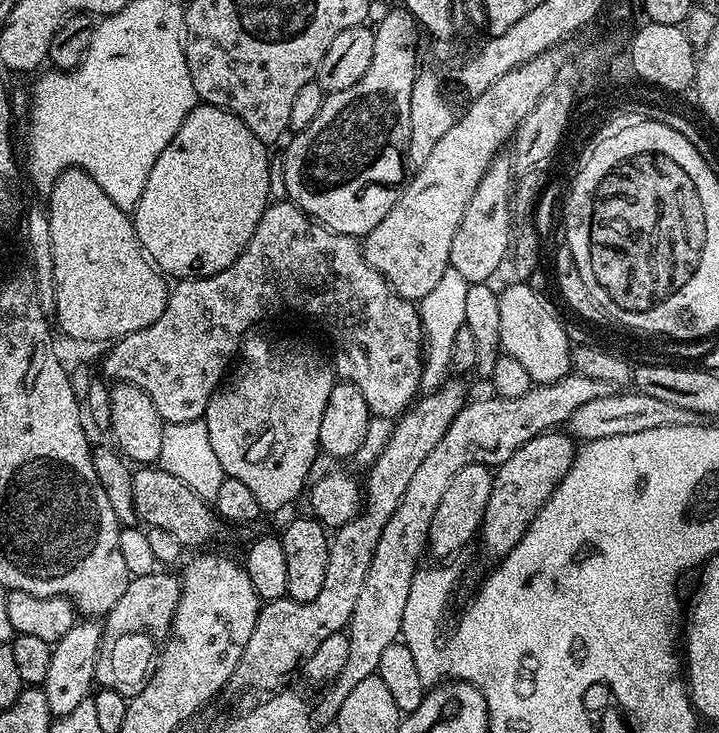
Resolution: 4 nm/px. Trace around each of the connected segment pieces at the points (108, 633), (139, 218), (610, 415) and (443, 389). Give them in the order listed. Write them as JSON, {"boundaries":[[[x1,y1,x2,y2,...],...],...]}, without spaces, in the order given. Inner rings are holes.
{"boundaries":[[[168,570,156,571,160,572,133,575,126,586,126,594,114,602,102,620,96,684,129,698,141,692,152,676,162,645,169,639,172,619,180,601,181,577,171,576]],[[197,103,191,114,182,122,182,126,178,126,178,134,174,134,174,138,170,138,170,146,166,146,166,150,162,150,162,154,158,154,158,162,154,162,154,170,150,170,146,190,142,190,142,198,138,198,138,206,134,213,136,233,144,248,144,253,164,273,165,277,191,280,198,276,213,276,226,270,226,266,233,264,238,258,238,254,242,254,242,250,246,250,254,230,258,230,258,222,262,218,262,214,268,209,270,203,268,187,272,184,272,176,268,173,268,152,269,149,248,129,246,122,242,122,234,114,213,104]],[[612,390,606,396,599,396,578,406,578,410,574,410,574,414,566,422,566,428,577,441,587,442,598,438,614,438,618,434,658,430,662,426,690,426,701,423,701,420,701,413,682,406,673,406,671,402,662,402,650,394,635,390]],[[445,379,439,388,425,391,391,425,388,441,367,469,368,486,366,482,362,510,352,521,335,529,334,535,329,539,326,582,322,582,322,590,317,596,305,604,280,600,261,603,250,642,246,642,246,650,234,674,228,679,226,688,229,693,271,694,277,691,281,687,280,679,290,675,295,668,297,671,308,656,318,650,323,640,330,638,330,634,338,634,347,629,354,614,354,602,358,602,358,593,362,591,366,570,370,570,370,558,374,558,374,546,378,546,378,538,382,538,382,526,386,526,390,514,398,510,402,494,406,494,406,486,410,486,410,478,414,478,414,473,418,471,418,466,422,466,426,454,430,454,430,450,438,446,442,434,446,434,458,410,465,406,464,384,460,381,463,379,452,379,456,380]]]}

